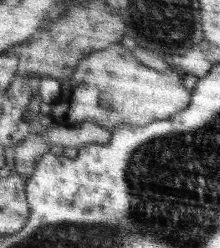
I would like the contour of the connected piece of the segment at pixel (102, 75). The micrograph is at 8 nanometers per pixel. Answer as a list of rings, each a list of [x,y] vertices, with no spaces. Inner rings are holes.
[[[119,44],[92,52],[79,62],[75,74],[65,82],[60,97],[51,105],[54,125],[75,127],[92,120],[113,132],[119,124],[145,126],[155,118],[168,119],[187,108],[192,91],[184,87],[175,72],[170,69],[161,74],[147,68],[135,60],[132,48]]]

